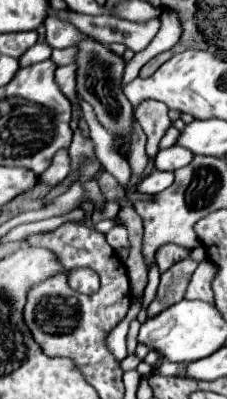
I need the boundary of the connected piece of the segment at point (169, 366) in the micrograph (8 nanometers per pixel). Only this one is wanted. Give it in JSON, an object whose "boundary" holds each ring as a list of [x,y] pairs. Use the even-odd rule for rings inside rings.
{"boundary":[[[164,361],[158,369],[152,369],[147,375],[141,376],[141,380],[144,378],[150,378],[153,375],[162,375],[162,376],[178,376],[184,375],[184,367],[186,363],[168,363]]]}

